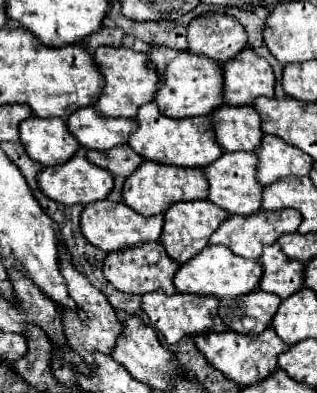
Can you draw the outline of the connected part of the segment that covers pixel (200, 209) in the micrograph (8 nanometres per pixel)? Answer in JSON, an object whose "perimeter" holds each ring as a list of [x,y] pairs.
{"perimeter":[[[195,200],[195,202],[173,204],[165,212],[165,224],[163,224],[163,234],[161,234],[161,244],[165,246],[169,258],[173,258],[175,262],[183,264],[189,258],[193,258],[195,254],[199,254],[209,244],[209,236],[219,228],[219,224],[227,216],[229,216],[227,210],[215,206],[209,200]]]}

